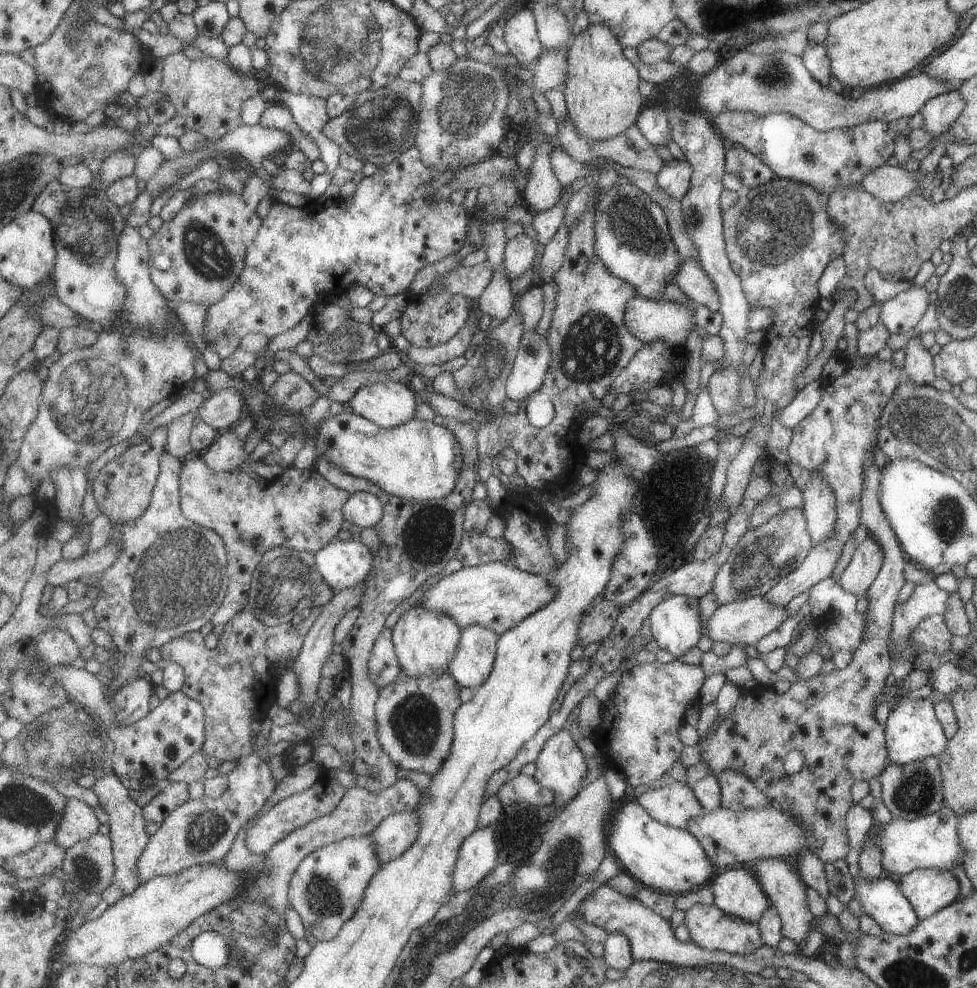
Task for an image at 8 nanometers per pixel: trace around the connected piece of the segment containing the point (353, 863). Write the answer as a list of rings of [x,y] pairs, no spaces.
[[[370,835],[362,837],[347,837],[346,839],[331,843],[315,852],[312,852],[297,867],[296,873],[290,882],[290,904],[300,915],[305,932],[311,934],[316,940],[333,940],[344,928],[344,924],[355,916],[361,908],[365,891],[371,879],[383,866],[377,856],[376,846]]]

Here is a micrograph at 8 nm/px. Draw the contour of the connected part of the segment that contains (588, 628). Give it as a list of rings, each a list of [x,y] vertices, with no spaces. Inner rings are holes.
[[[603,599],[599,604],[581,617],[577,629],[577,644],[585,647],[590,642],[600,643],[611,632],[620,607]]]

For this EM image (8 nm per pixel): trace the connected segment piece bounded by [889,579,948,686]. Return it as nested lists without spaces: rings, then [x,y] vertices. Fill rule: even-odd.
[[[934,579],[925,582],[924,584],[916,584],[910,592],[907,599],[892,609],[892,628],[890,632],[890,647],[889,654],[892,654],[892,675],[895,683],[901,686],[903,678],[909,674],[912,669],[912,661],[914,655],[909,654],[906,642],[908,633],[917,626],[924,618],[933,615],[942,615],[944,613],[948,592],[940,590],[936,585]]]

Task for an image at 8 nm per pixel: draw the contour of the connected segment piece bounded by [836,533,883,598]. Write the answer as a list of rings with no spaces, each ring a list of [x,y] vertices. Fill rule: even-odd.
[[[868,533],[865,540],[855,546],[850,562],[836,581],[844,591],[859,598],[866,594],[867,587],[877,576],[882,562],[881,547]]]

